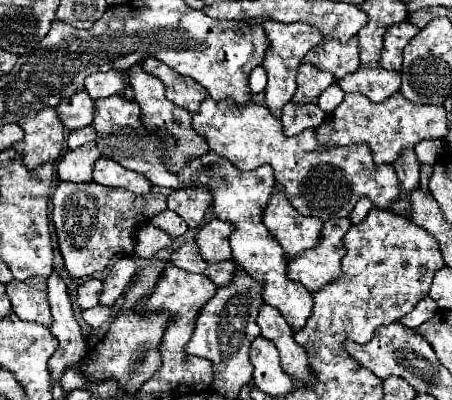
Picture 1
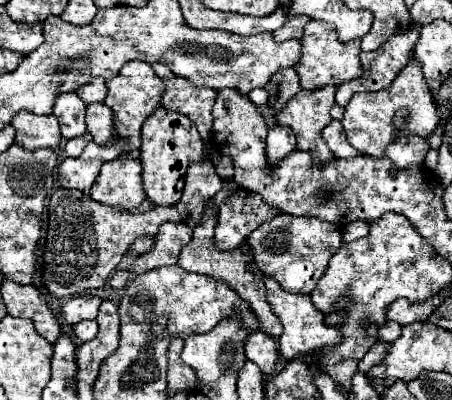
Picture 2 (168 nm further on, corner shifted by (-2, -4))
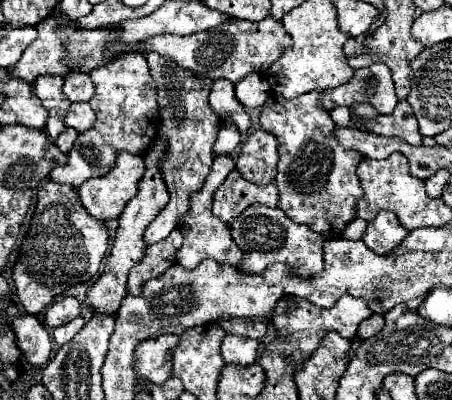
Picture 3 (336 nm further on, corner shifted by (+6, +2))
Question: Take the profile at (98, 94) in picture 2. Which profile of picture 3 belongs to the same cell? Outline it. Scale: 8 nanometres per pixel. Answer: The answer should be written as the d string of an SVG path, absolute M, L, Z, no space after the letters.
M72 73L64 81L64 95L70 101L90 101L90 97L94 95L94 85L88 75Z

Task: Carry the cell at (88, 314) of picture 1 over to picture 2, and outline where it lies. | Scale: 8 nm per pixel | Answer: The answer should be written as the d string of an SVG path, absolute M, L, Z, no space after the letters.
M88 319L88 321L84 321L84 323L76 323L76 325L74 325L74 333L76 333L76 337L78 337L82 343L92 341L92 339L98 335L98 323L96 323L94 319Z

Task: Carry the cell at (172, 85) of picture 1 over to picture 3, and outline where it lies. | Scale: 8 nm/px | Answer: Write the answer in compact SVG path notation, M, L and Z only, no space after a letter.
M154 51L146 53L146 61L150 65L150 75L154 77L158 87L158 105L162 121L160 137L168 141L164 159L160 159L160 171L170 193L168 205L144 232L144 243L149 246L170 235L170 231L176 227L176 221L188 211L188 197L204 185L204 179L210 173L214 159L212 147L220 131L220 117L216 117L216 113L212 113L208 105L208 95L214 85L212 79L200 77L198 73L192 73L188 69L180 69L170 57L160 57L160 53Z

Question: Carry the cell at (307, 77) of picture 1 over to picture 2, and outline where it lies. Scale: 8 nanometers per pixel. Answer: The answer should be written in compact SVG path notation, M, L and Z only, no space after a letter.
M328 85L328 87L320 87L320 91L300 91L298 95L294 95L286 107L276 115L276 125L288 125L292 127L294 135L296 135L296 149L308 149L316 155L316 159L320 161L330 161L334 159L334 155L328 151L324 139L320 137L322 129L332 121L330 117L330 109L334 105L334 93L336 93L336 85Z

